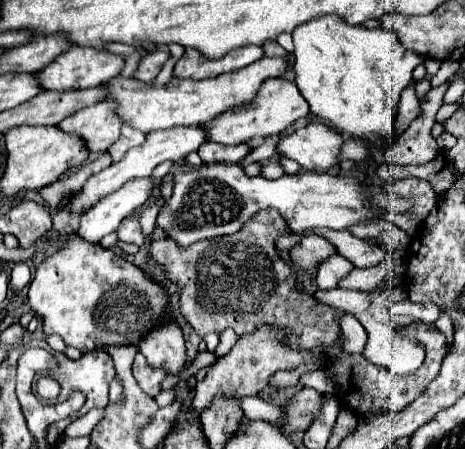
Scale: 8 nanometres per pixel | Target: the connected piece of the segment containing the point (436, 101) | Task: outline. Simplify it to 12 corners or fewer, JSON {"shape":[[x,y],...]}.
{"shape":[[447,83],[433,87],[423,113],[383,151],[387,165],[421,165],[437,153],[431,135]]}

